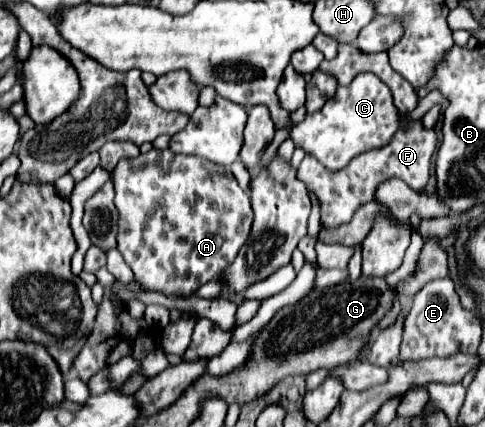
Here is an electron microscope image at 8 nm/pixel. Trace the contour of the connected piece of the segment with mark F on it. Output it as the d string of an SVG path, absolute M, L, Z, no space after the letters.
M411 122L409 130L397 130L395 138L379 148L379 150L369 150L359 156L355 156L343 170L331 172L323 164L315 162L315 158L305 156L301 162L301 174L297 178L305 182L309 190L317 194L321 200L321 224L323 228L339 228L341 224L351 222L353 214L357 212L359 206L375 200L375 190L379 188L381 182L389 178L399 178L413 190L421 192L431 176L431 160L433 154L439 148L439 138L435 130L427 130L423 122Z

